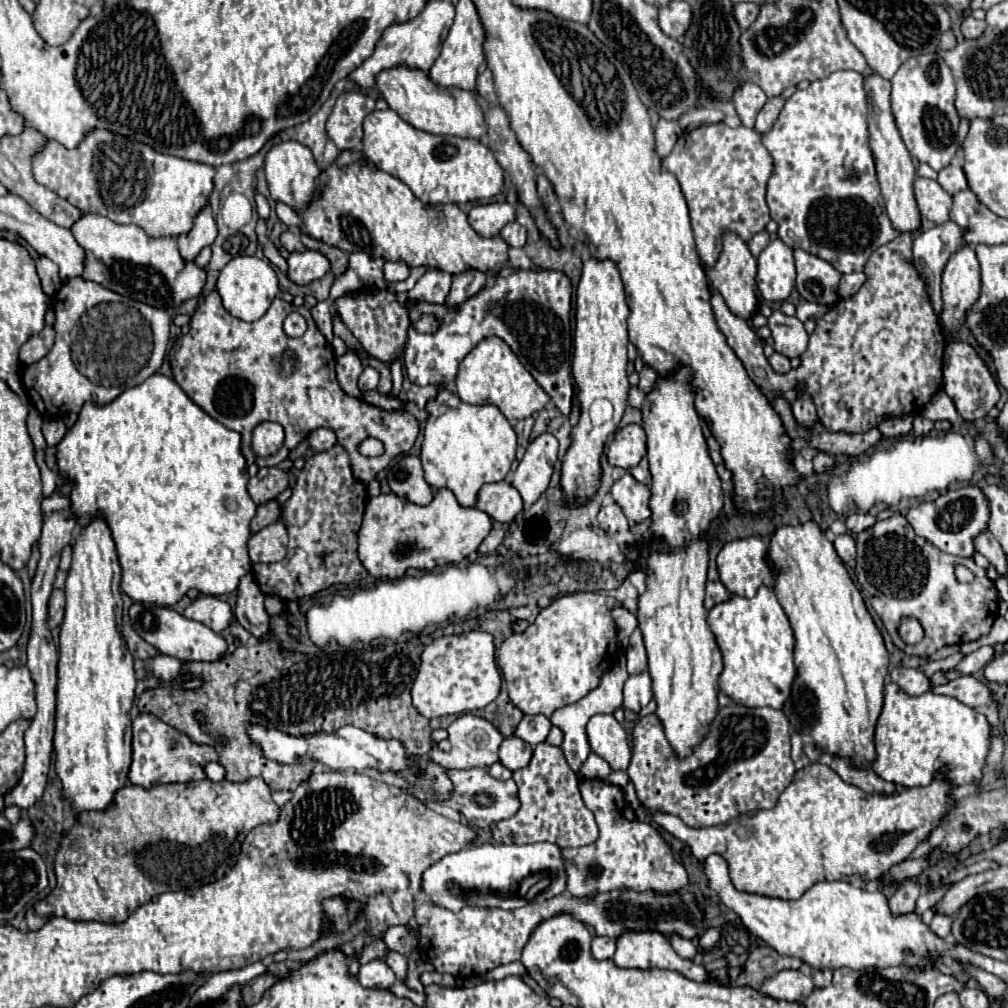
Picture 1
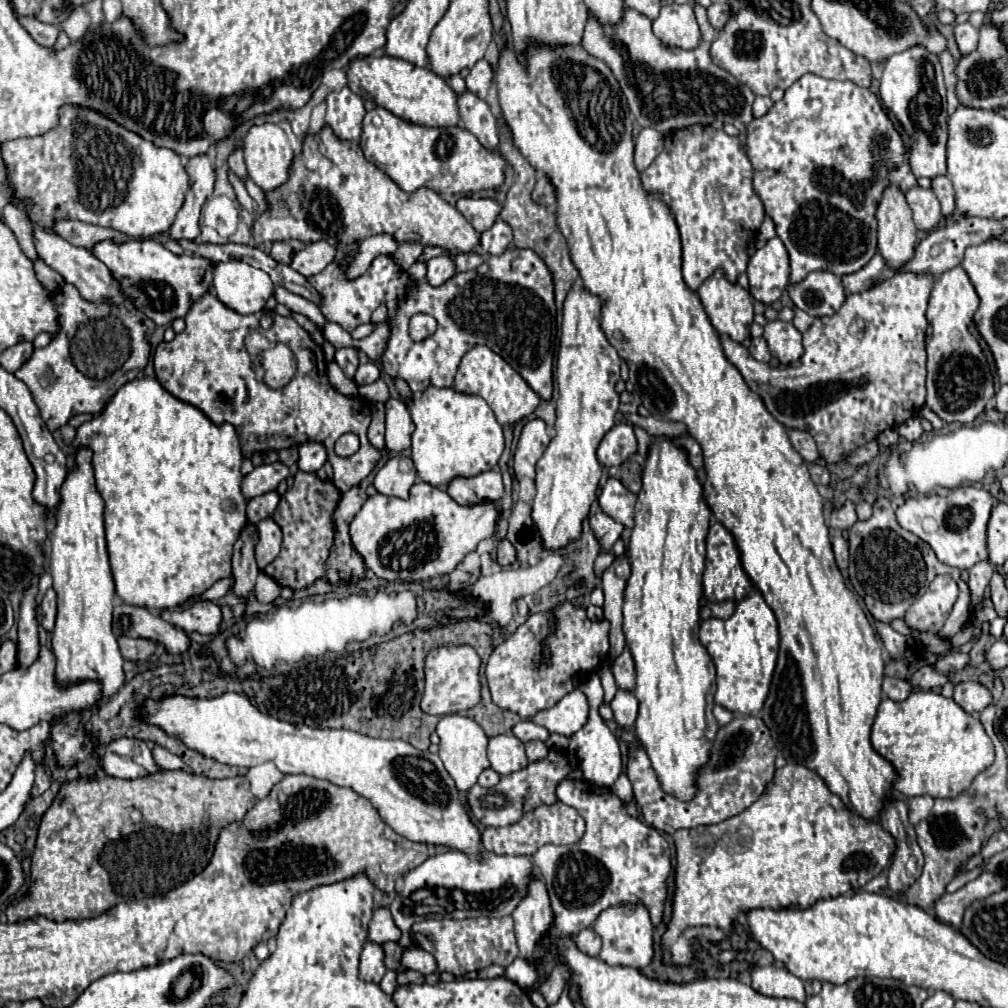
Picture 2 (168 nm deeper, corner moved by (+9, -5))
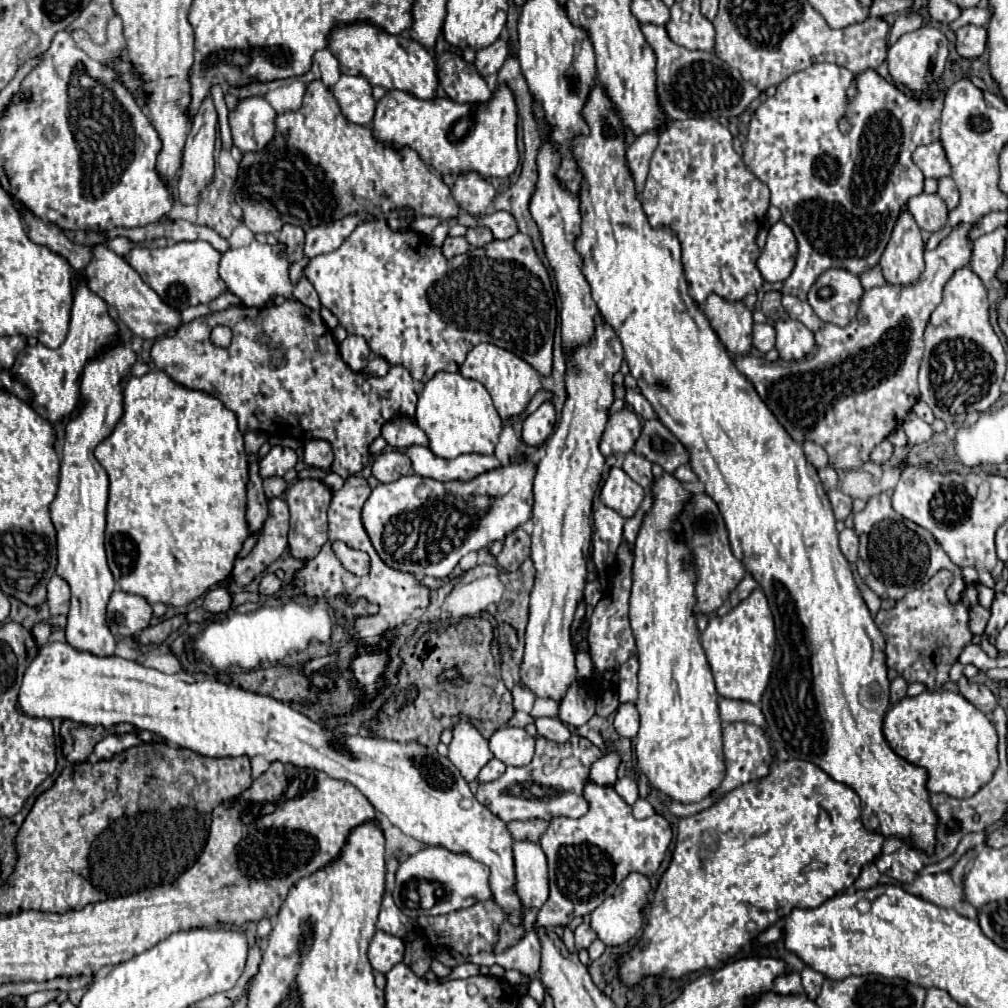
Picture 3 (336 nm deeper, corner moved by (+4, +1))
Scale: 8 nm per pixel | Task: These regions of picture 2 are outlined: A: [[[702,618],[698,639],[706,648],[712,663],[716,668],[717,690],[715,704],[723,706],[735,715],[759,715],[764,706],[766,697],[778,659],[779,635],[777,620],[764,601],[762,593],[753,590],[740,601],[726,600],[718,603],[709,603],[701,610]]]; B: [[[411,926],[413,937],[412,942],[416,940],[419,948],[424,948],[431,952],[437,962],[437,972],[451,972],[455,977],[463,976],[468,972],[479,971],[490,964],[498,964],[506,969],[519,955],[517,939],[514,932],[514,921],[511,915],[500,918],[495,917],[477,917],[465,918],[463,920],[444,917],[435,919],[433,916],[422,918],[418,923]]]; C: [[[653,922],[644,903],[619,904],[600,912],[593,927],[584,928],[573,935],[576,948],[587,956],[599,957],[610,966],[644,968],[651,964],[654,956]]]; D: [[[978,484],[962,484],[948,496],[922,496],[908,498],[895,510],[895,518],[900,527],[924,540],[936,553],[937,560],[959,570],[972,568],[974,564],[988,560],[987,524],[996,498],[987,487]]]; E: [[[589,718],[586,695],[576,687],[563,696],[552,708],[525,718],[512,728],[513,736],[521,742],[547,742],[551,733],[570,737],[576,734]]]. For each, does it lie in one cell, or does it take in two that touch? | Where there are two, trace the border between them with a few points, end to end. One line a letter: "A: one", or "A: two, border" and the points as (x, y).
A: two, border (737, 602), (731, 614), (724, 619), (710, 616), (704, 618)
B: one
C: two, border (593, 927), (601, 941), (599, 956)
D: one
E: two, border (524, 720), (543, 725), (551, 732)

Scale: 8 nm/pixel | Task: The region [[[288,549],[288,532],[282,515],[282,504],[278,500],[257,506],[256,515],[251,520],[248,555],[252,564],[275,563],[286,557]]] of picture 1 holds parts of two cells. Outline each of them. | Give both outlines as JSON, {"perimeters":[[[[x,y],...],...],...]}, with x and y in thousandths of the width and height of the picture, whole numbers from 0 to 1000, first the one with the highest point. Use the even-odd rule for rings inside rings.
{"perimeters":[[[[276,496],[255,502],[254,511],[248,520],[248,531],[253,531],[256,527],[260,527],[260,525],[273,518],[278,511],[280,511],[280,500]]],[[[281,511],[246,535],[246,551],[250,560],[280,557],[285,545],[286,528]]]]}

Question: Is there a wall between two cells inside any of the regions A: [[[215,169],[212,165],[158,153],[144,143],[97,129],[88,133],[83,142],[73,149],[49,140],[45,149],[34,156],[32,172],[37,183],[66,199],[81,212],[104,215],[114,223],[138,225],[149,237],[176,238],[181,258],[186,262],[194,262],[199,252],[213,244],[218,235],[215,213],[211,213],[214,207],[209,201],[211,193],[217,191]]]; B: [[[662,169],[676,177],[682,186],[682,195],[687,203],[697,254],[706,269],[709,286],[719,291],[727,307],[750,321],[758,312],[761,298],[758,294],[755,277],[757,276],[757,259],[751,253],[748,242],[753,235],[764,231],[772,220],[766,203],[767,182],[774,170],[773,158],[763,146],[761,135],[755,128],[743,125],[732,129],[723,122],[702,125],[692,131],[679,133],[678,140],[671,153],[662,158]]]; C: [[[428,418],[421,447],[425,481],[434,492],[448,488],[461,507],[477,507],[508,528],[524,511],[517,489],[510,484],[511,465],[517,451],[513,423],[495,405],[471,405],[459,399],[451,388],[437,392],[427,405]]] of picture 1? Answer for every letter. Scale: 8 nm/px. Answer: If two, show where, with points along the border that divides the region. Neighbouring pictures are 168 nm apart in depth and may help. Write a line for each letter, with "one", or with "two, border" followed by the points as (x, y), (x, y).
A: two, border (211, 205), (205, 206), (193, 219), (192, 227), (176, 238)
B: two, border (747, 242), (736, 232), (726, 230), (721, 235), (721, 248), (716, 261), (706, 269)
C: two, border (508, 479), (486, 483), (477, 492), (476, 505)

